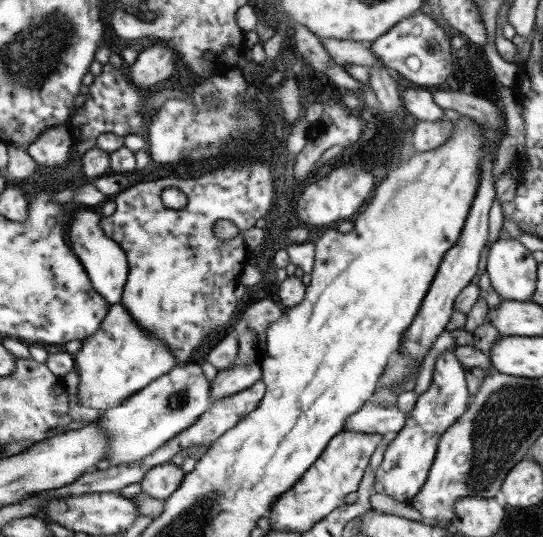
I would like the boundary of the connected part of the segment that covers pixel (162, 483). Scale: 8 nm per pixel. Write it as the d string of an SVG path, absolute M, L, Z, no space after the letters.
M166 463L149 471L140 484L149 496L166 502L180 488L185 476L183 468Z

